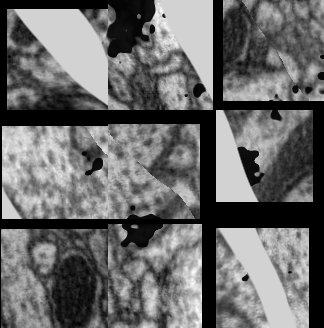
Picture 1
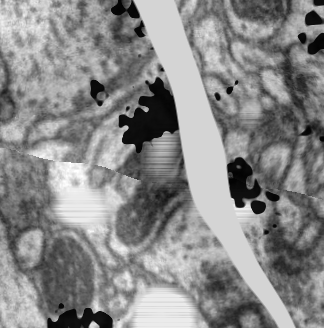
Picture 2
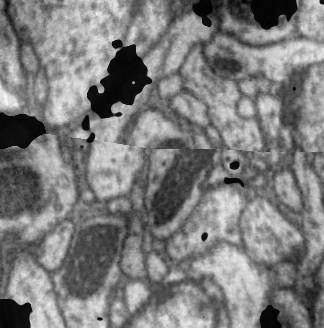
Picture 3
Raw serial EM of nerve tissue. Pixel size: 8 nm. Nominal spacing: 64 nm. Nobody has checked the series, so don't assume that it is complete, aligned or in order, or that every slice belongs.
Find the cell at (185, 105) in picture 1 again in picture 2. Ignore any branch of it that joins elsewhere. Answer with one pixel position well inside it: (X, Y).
(67, 182)

